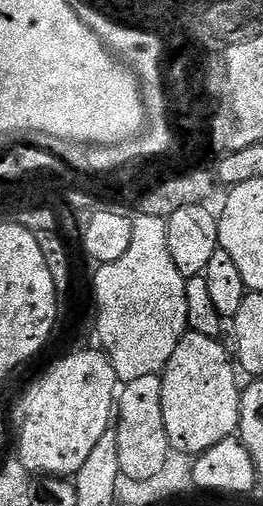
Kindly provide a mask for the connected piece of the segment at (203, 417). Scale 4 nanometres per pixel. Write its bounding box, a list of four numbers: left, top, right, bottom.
[162,330,242,458]

